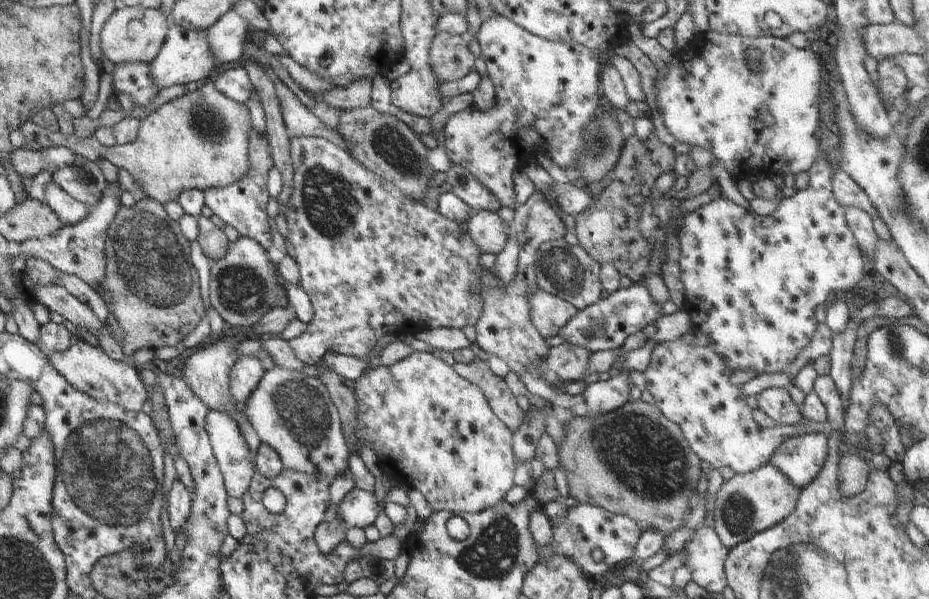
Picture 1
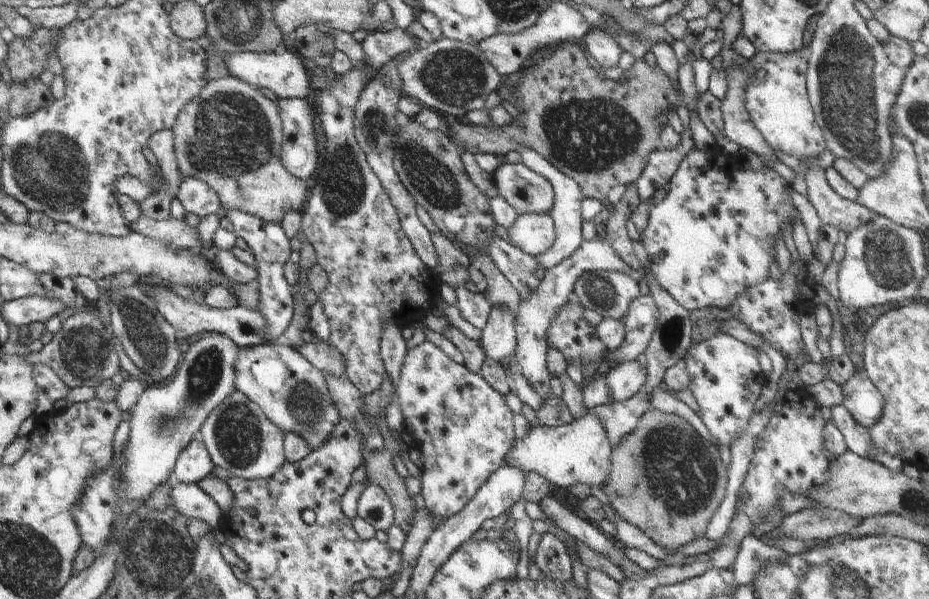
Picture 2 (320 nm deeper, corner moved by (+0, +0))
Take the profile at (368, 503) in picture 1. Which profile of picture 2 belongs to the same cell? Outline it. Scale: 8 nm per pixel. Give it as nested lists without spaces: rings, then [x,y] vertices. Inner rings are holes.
[[[369,483],[357,501],[357,514],[362,520],[371,524],[376,530],[383,531],[395,522],[395,511],[380,486]]]

